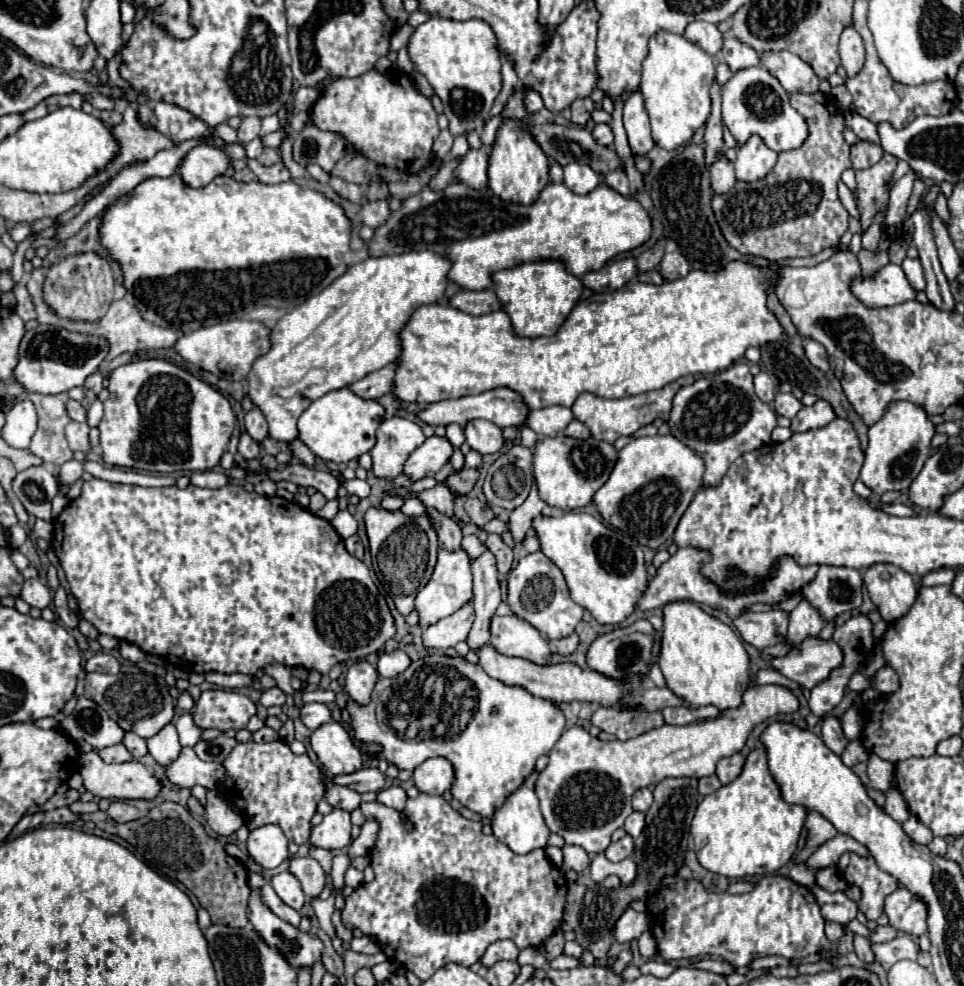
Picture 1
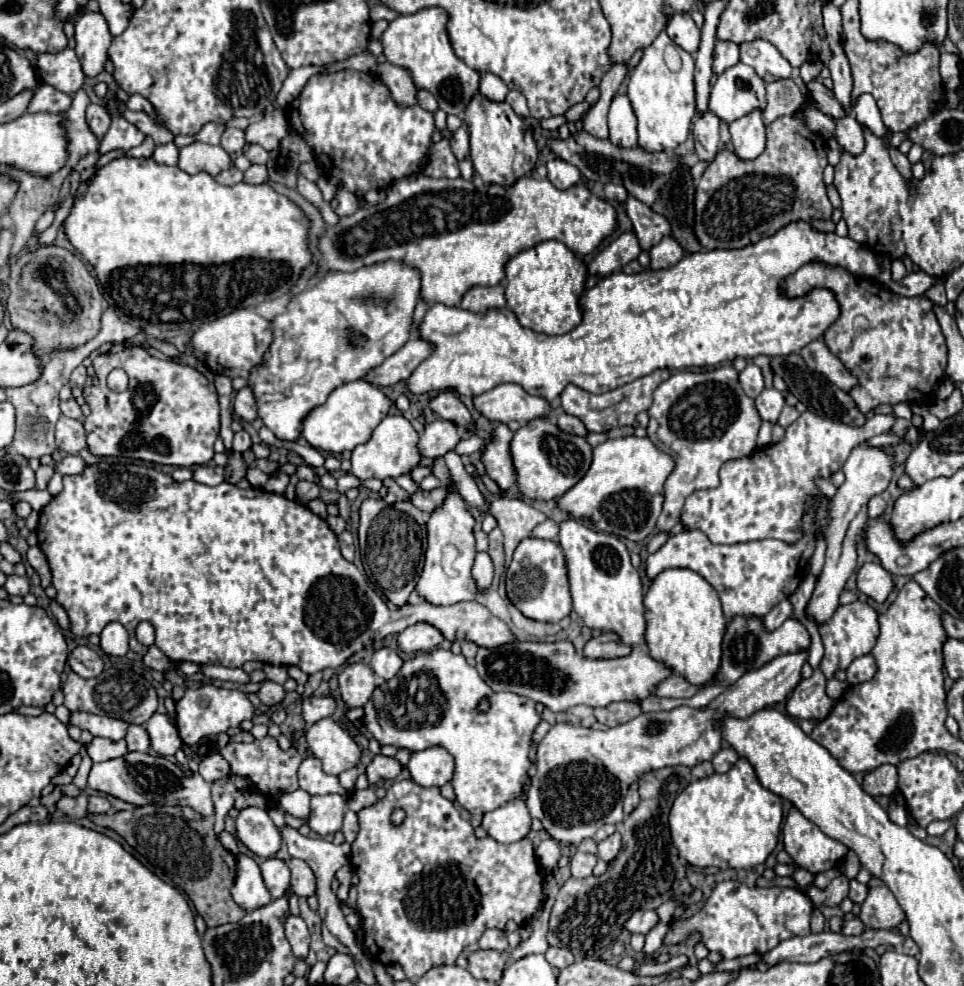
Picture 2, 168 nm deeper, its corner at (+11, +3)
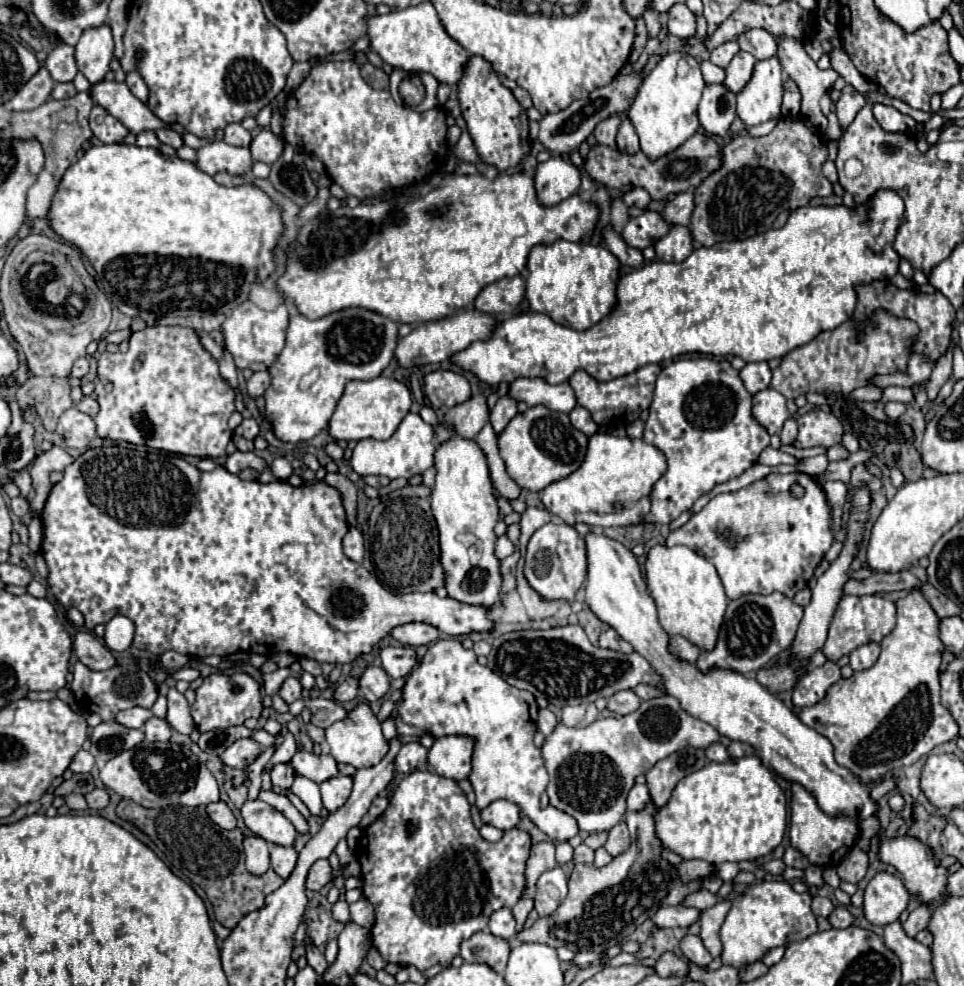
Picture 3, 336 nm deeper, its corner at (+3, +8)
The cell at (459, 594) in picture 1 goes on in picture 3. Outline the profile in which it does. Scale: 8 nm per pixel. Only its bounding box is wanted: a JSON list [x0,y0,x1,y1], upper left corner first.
[430,435,500,607]

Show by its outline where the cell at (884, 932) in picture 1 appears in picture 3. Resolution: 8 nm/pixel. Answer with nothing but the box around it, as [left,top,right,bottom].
[828,907,854,929]

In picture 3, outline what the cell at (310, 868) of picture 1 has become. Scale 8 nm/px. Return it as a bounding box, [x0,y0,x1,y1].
[306,859,332,891]

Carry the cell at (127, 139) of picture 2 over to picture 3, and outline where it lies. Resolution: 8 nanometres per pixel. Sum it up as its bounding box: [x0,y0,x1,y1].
[156,129,184,149]

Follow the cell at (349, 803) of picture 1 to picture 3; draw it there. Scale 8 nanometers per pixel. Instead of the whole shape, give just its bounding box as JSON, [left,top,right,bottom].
[290,751,338,783]

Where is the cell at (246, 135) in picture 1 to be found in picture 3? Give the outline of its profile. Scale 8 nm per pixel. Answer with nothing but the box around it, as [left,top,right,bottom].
[224,123,252,147]

